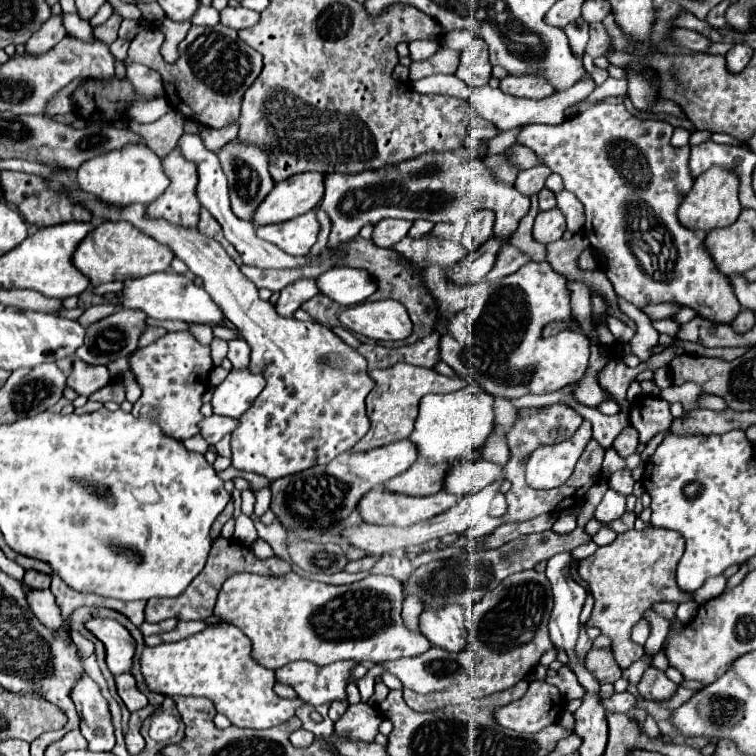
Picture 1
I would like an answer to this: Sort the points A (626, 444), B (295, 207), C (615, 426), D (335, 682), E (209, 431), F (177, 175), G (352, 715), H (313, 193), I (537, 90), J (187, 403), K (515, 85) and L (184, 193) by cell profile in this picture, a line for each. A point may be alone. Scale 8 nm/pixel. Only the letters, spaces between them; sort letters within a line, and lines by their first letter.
A
B H
C
D
E
F L
G
I K
J

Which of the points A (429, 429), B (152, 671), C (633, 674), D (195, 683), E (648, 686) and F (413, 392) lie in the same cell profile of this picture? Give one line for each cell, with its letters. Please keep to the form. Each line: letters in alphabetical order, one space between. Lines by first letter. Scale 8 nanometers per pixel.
A
B D
C
E
F

